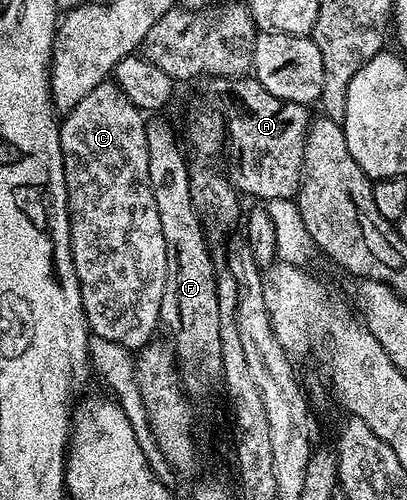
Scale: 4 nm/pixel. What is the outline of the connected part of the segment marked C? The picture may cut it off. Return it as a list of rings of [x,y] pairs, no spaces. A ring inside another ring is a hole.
[[[115,82],[99,83],[93,91],[86,93],[78,105],[63,116],[60,125],[60,144],[64,154],[64,172],[68,186],[68,222],[72,225],[72,260],[76,276],[80,282],[84,315],[88,319],[91,333],[116,341],[129,349],[145,347],[153,342],[152,335],[161,326],[160,310],[162,309],[162,293],[166,289],[166,237],[162,237],[162,221],[158,221],[158,205],[154,205],[154,189],[150,189],[150,157],[146,149],[146,119],[145,116],[125,97]]]

